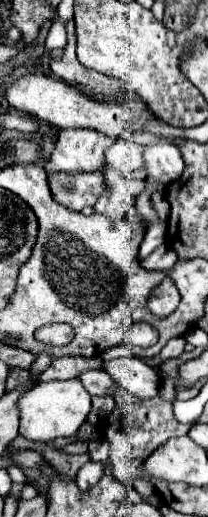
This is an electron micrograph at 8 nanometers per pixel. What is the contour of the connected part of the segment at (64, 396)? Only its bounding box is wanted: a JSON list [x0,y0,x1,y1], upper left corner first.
[18,380,92,442]

